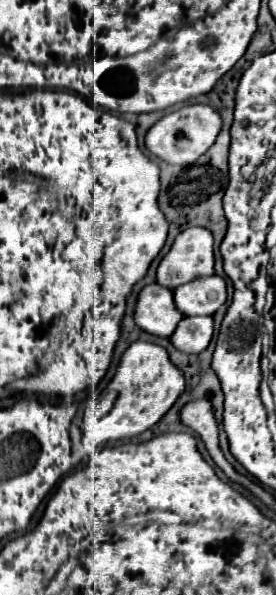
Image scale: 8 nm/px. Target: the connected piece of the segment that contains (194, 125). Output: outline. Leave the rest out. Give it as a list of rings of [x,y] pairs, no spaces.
[[[190,104],[190,106],[184,106],[180,110],[174,110],[174,112],[166,114],[164,118],[160,118],[152,126],[146,134],[146,148],[156,158],[160,158],[168,164],[190,166],[214,144],[214,140],[220,132],[220,126],[222,126],[220,114],[212,106],[208,106],[208,104]]]

